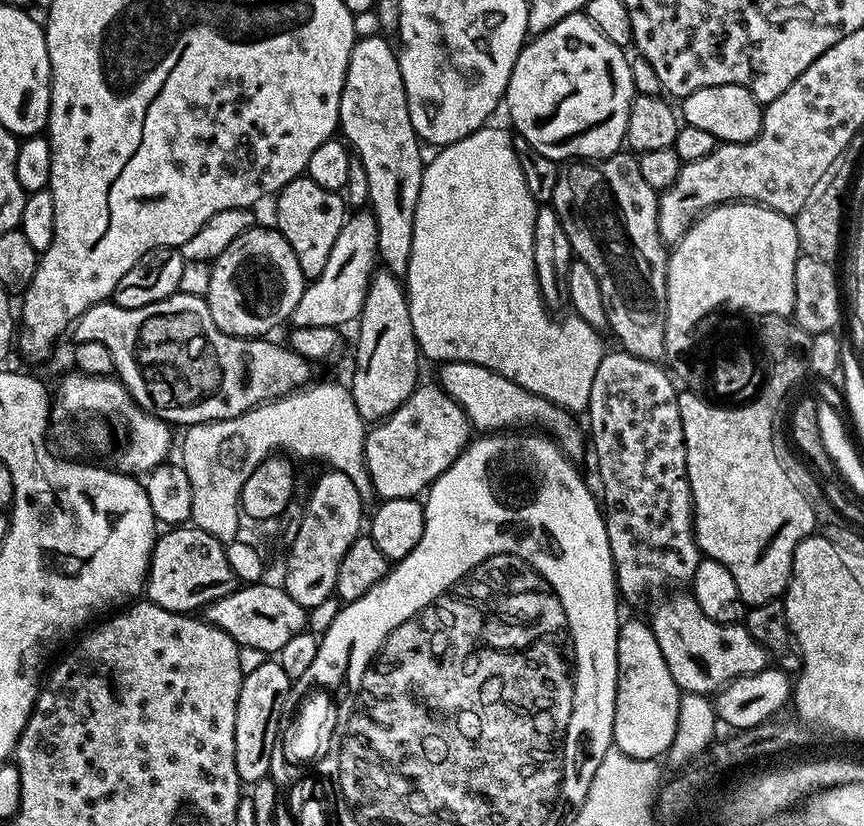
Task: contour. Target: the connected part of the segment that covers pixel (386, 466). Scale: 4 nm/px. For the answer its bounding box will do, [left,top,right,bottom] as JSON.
[364,383,470,501]

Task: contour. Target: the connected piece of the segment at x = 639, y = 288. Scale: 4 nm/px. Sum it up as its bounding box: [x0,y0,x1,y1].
[550,150,669,359]

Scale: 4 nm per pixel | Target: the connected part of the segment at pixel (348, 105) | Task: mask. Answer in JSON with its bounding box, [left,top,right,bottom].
[339,34,426,278]

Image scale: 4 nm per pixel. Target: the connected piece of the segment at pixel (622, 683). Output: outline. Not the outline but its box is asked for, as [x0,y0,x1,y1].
[613,621,682,760]

